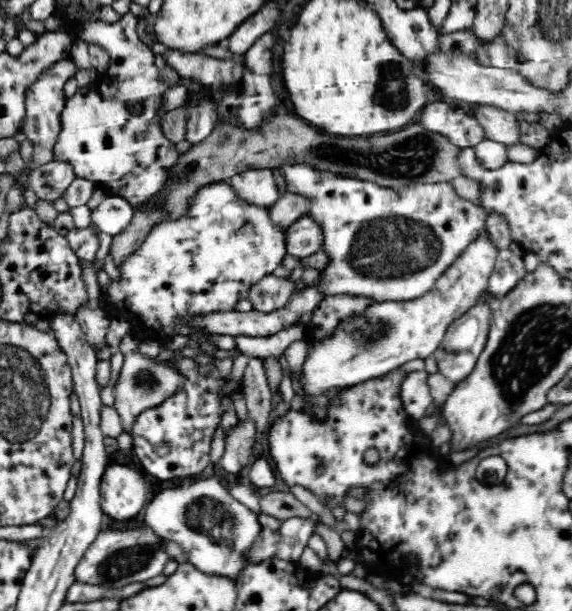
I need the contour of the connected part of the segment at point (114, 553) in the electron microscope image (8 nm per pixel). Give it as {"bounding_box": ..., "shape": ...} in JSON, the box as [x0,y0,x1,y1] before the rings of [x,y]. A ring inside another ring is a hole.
{"bounding_box":[75,523,171,587],"shape":[[[147,523],[132,529],[102,530],[81,558],[81,562],[77,564],[75,580],[118,587],[122,584],[129,584],[129,582],[143,582],[159,576],[165,572],[165,566],[171,560],[166,542],[166,539],[159,536]]]}

